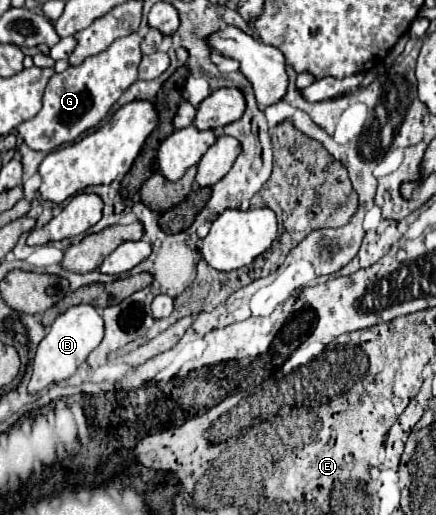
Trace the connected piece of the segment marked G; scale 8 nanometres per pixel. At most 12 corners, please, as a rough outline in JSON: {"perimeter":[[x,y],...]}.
{"perimeter":[[130,33],[52,75],[16,127],[36,151],[96,127],[136,81]]}

